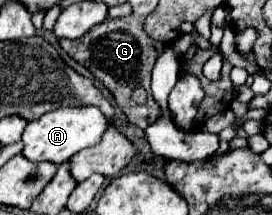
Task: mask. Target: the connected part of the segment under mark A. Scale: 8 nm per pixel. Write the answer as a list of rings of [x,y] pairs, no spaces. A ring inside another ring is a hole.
[[[60,107],[54,111],[44,113],[40,119],[34,119],[26,125],[22,133],[24,141],[24,155],[30,161],[52,161],[56,165],[68,161],[78,151],[98,145],[104,131],[110,127],[110,117],[106,117],[98,107]]]

